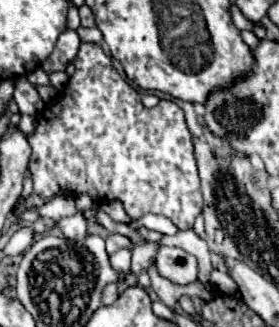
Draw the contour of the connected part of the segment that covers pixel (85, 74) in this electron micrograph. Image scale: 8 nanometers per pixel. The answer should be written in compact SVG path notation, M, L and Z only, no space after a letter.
M82 43L74 67L76 73L64 87L60 103L54 101L44 109L44 117L38 115L38 125L28 137L32 147L30 173L34 179L34 193L44 201L60 193L88 193L94 201L120 201L130 219L158 213L168 217L178 229L192 227L194 219L202 213L202 193L192 135L186 127L182 109L172 101L160 101L156 107L146 109L140 103L138 91L120 77L110 57L106 57L98 45Z

